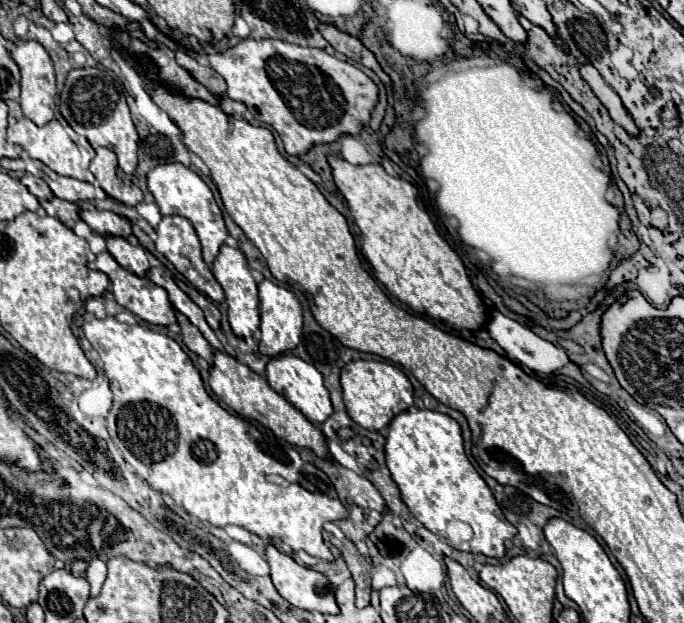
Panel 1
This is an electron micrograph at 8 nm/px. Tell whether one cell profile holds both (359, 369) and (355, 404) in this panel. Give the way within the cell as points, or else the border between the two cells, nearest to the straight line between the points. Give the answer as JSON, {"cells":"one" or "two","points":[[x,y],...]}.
{"cells":"one","points":[[356,387],[349,391],[352,397]]}

